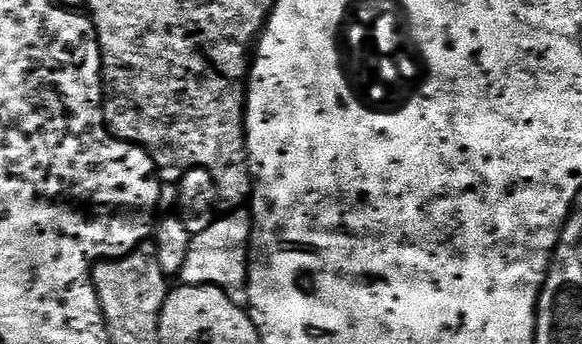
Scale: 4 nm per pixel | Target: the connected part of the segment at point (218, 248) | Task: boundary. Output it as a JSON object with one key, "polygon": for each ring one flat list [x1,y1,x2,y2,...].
{"polygon":[[232,210,217,215,216,221,202,234,193,236,186,266,182,266,179,279,185,284,209,284,222,289,233,302,241,306,248,302,248,249,252,242,252,213]]}

